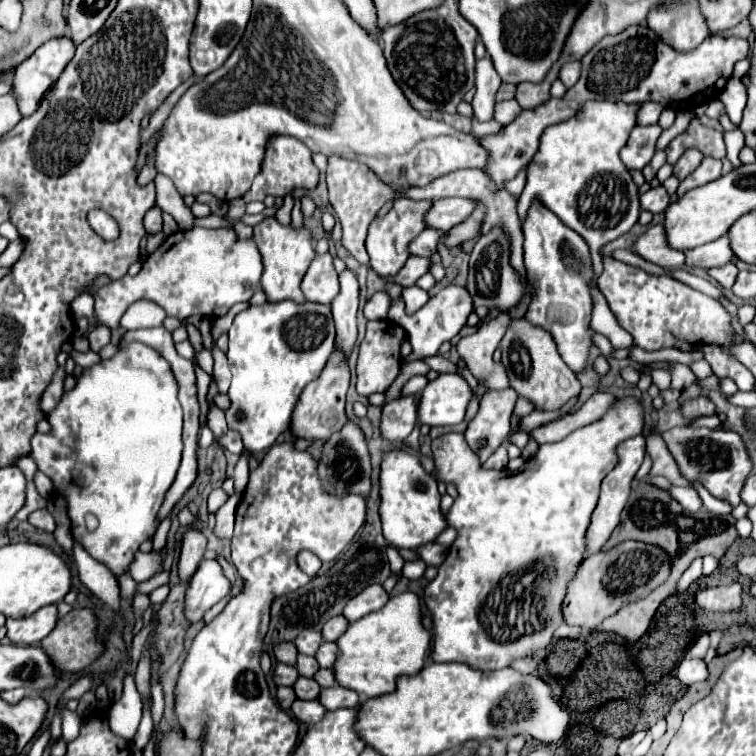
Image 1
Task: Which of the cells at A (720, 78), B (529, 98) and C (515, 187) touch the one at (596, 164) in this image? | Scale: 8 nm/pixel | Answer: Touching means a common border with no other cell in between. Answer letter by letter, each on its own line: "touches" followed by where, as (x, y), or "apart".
A: touches (573, 117)
B: apart
C: touches (524, 184)

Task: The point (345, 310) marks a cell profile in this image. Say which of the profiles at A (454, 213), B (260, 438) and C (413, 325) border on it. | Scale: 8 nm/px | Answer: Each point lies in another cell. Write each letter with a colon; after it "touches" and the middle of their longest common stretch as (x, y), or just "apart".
A: apart
B: touches (334, 324)
C: apart

